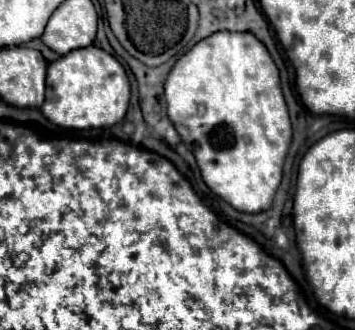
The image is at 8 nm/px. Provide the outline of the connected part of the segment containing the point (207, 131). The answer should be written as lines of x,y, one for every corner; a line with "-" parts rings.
214,32
190,48
170,70
164,96
168,118
188,150
196,156
204,182
238,212
264,212
282,180
282,166
292,142
292,124
280,90
280,76
266,46
250,32

